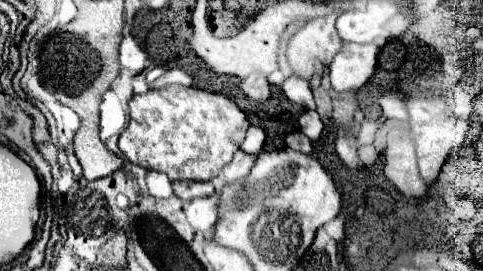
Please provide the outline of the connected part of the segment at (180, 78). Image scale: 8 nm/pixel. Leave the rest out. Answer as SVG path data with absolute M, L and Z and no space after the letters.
M172 68L168 70L162 78L158 78L156 82L152 82L150 86L152 88L164 88L164 86L170 86L170 84L182 84L182 86L192 86L192 78L180 70L180 68Z

